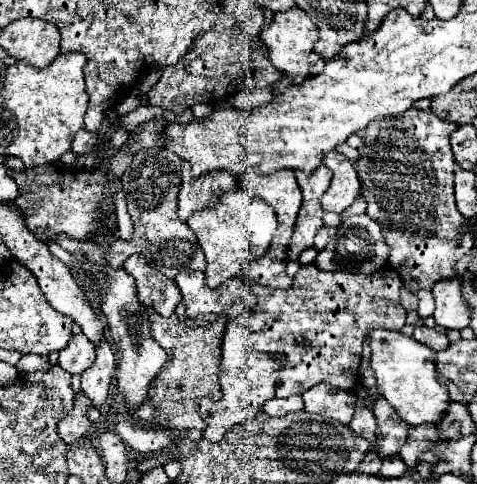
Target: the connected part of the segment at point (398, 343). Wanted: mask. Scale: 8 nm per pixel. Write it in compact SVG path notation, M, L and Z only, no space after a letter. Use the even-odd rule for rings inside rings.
M391 329L369 331L369 347L371 347L371 369L375 371L379 395L383 395L387 403L399 413L399 417L409 425L421 423L437 425L443 413L447 411L449 395L447 389L437 381L435 351L415 341L411 335L403 335L401 331Z

